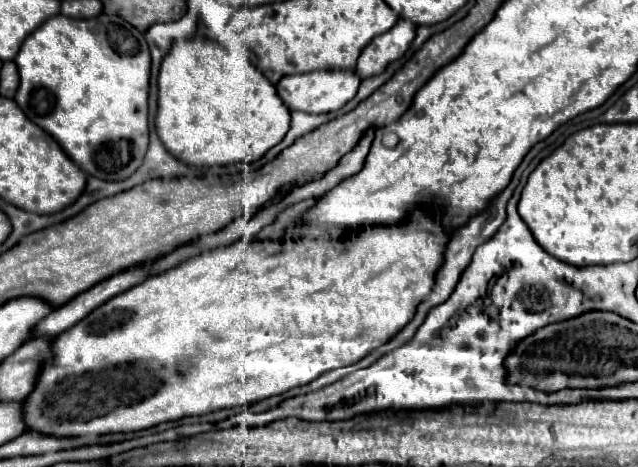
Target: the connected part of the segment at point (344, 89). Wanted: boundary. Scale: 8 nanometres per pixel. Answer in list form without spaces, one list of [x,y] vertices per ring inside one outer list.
[[[313,70],[307,74],[283,76],[277,84],[277,92],[289,110],[301,110],[309,114],[323,114],[343,108],[355,94],[361,84],[361,78],[355,70]]]

